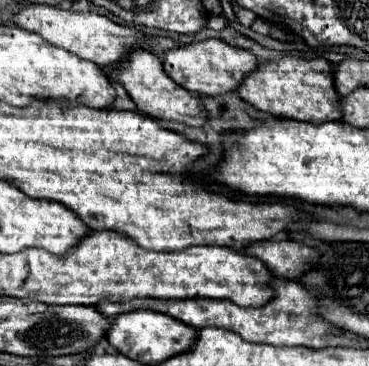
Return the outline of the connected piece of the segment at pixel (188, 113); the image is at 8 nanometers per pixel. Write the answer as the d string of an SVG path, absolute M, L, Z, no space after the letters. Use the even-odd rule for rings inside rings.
M144 49L132 51L130 57L110 73L110 77L120 81L126 87L138 111L142 111L144 115L150 115L154 119L164 119L164 121L178 121L188 127L200 127L208 119L208 111L204 109L204 105L200 105L200 95L190 93L182 89L178 83L174 83L164 73L162 59L158 59L150 51L144 51Z

